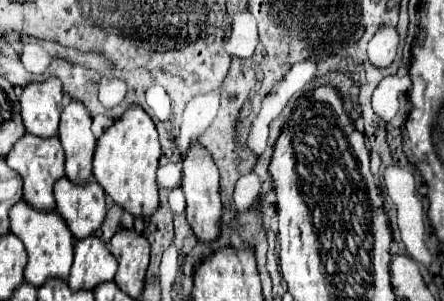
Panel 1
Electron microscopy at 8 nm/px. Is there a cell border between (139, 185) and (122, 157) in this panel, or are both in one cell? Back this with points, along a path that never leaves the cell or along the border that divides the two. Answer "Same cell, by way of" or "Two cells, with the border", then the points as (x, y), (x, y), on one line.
Same cell, by way of (129, 171)

